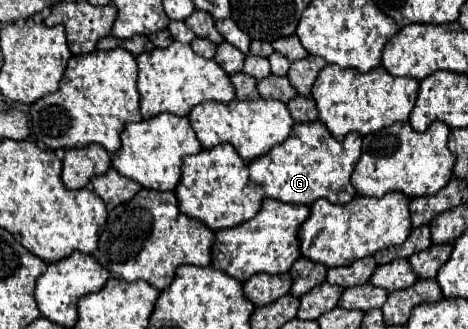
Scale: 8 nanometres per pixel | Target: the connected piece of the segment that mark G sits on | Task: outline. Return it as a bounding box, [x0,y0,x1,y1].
[249,120,361,206]

